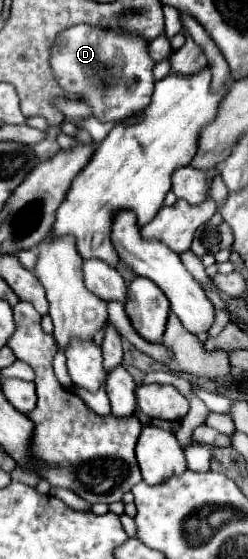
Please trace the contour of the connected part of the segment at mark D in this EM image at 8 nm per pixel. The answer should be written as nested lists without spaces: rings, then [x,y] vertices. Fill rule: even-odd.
[[[75,25],[57,37],[51,49],[51,67],[61,89],[89,103],[93,109],[93,115],[99,121],[119,121],[119,117],[133,117],[141,113],[151,101],[153,83],[155,83],[151,71],[155,63],[149,57],[147,45],[149,43],[145,43],[145,39],[139,39],[137,35],[117,35],[113,31],[103,31],[89,25]]]

